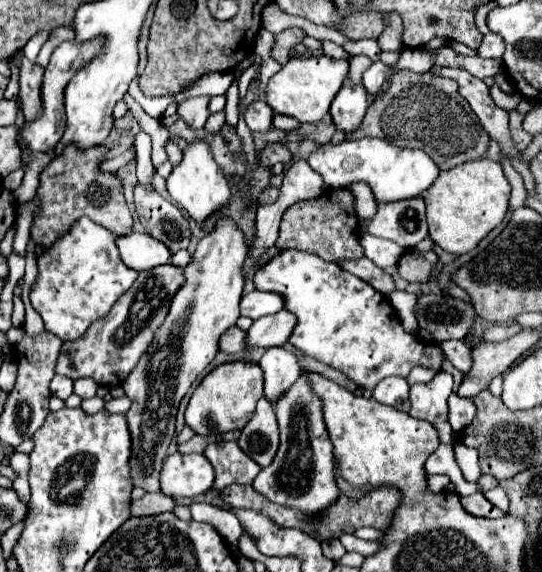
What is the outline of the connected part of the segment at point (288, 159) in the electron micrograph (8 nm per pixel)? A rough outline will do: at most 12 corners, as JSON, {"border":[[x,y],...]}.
{"border":[[267,144],[259,158],[265,166],[291,164],[293,154],[281,144]]}

